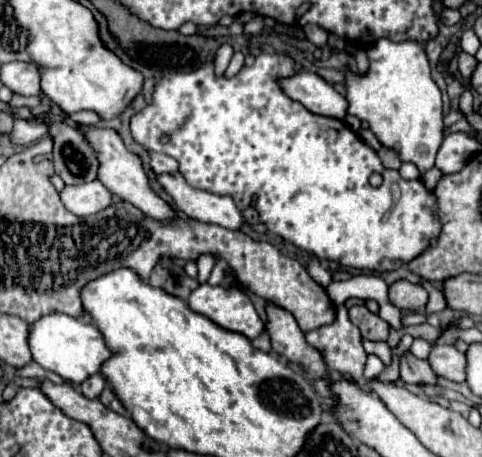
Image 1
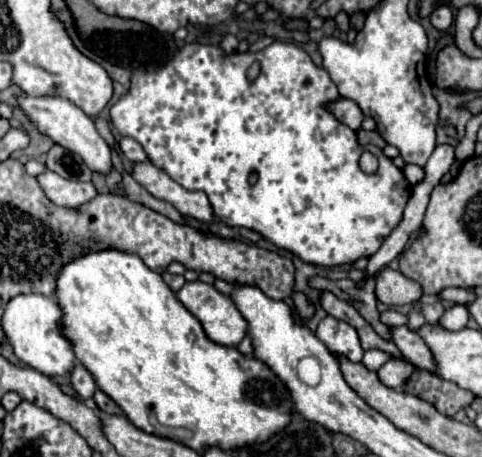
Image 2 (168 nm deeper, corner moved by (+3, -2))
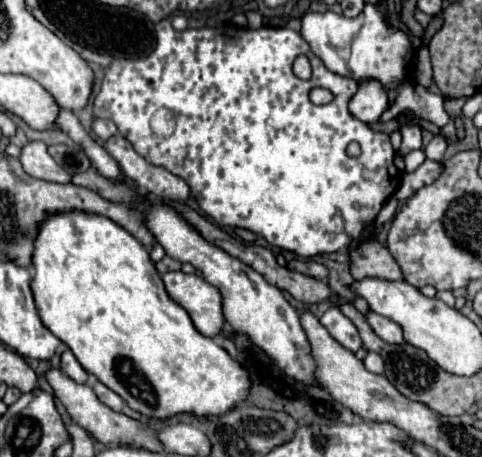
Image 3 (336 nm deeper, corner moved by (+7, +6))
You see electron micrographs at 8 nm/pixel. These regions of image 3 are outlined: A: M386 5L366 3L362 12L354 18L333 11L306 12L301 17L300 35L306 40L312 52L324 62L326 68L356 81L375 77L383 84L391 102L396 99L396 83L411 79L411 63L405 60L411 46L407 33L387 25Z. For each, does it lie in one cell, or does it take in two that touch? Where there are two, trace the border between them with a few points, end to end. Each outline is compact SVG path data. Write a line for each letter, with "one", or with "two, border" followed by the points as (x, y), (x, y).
A: one

